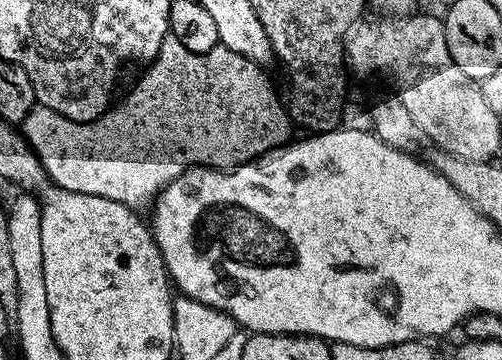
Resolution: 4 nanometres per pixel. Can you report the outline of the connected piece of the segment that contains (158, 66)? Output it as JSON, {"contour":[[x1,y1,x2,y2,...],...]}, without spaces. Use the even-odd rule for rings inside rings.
{"contour":[[168,33,165,41,161,41,161,49,157,53,157,57,146,64,144,71,147,72,136,81,135,88,124,97,123,103,116,102,104,115,100,115,92,123,78,123,69,117,61,117,61,113,57,113,53,109,38,105,25,117,25,121,21,125,21,134,41,161,47,178,55,186,77,191,84,195,116,199,117,202,123,203,132,209,140,209,139,207,150,208,155,200,159,198,159,194,177,177,181,177,181,173,185,173,191,167,213,167,216,169,238,167,239,164,247,163,250,159,256,159,258,155,264,155,266,151,281,147,288,142,290,135,287,134,293,130,293,124,288,116,284,100,280,96,279,99,275,96,275,91,271,88,271,83,267,80,266,73,263,72,266,70,260,64,241,57,241,53,233,53,233,49,220,45,214,47,209,53,198,55,189,49,185,49,185,45,181,45,181,41,177,41,175,35]]}

